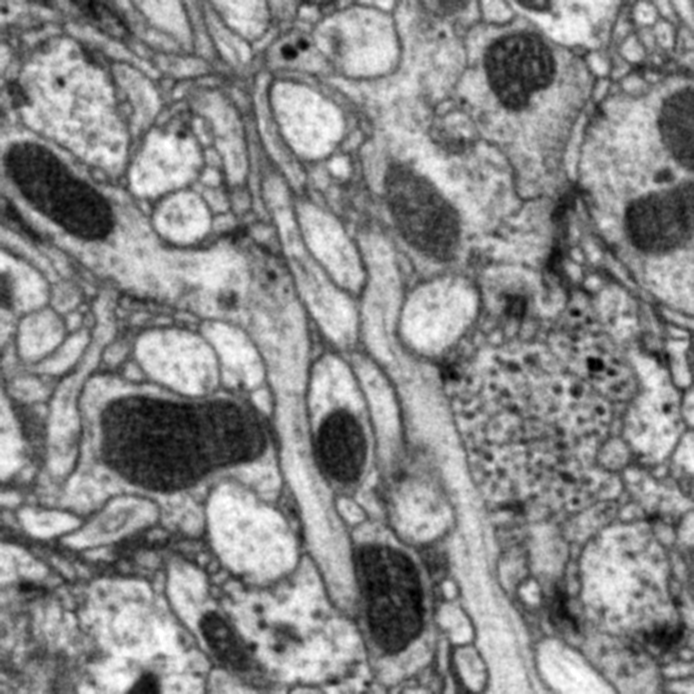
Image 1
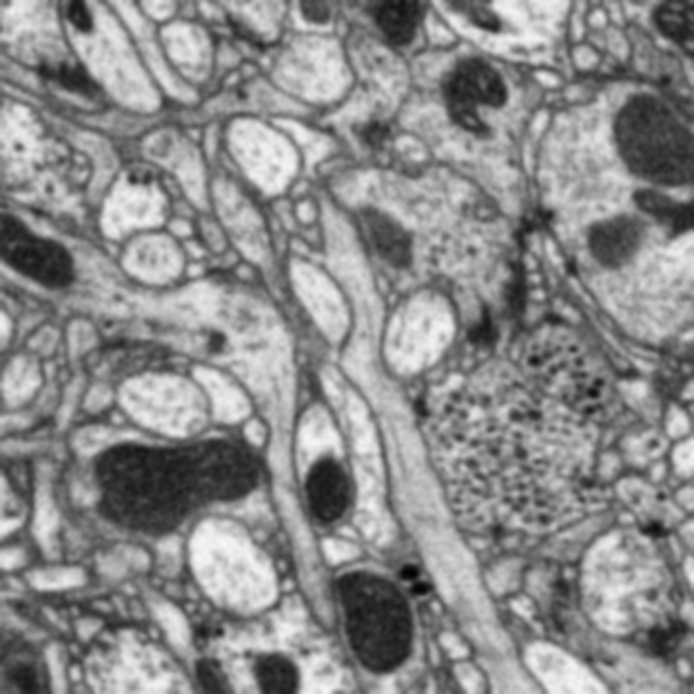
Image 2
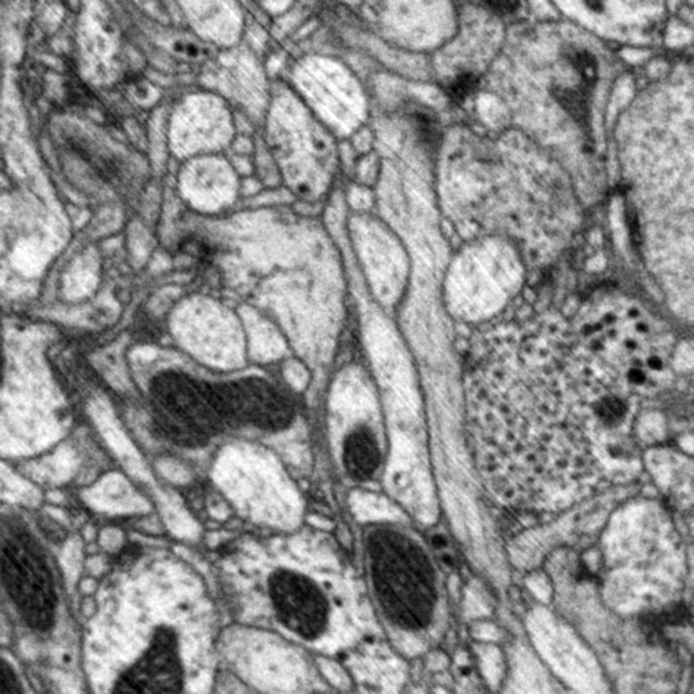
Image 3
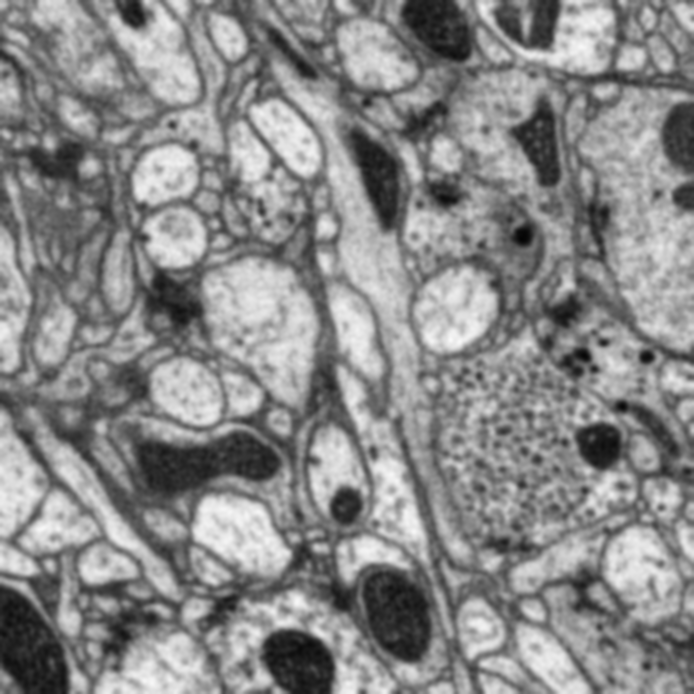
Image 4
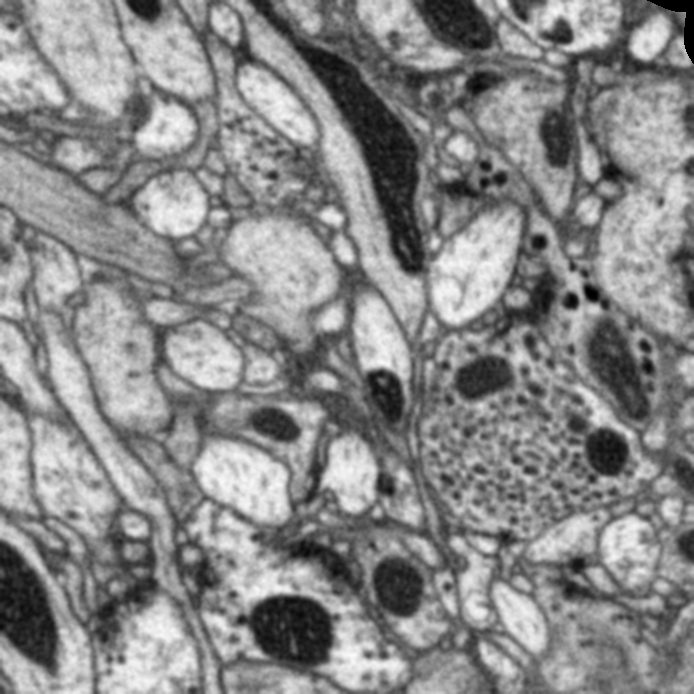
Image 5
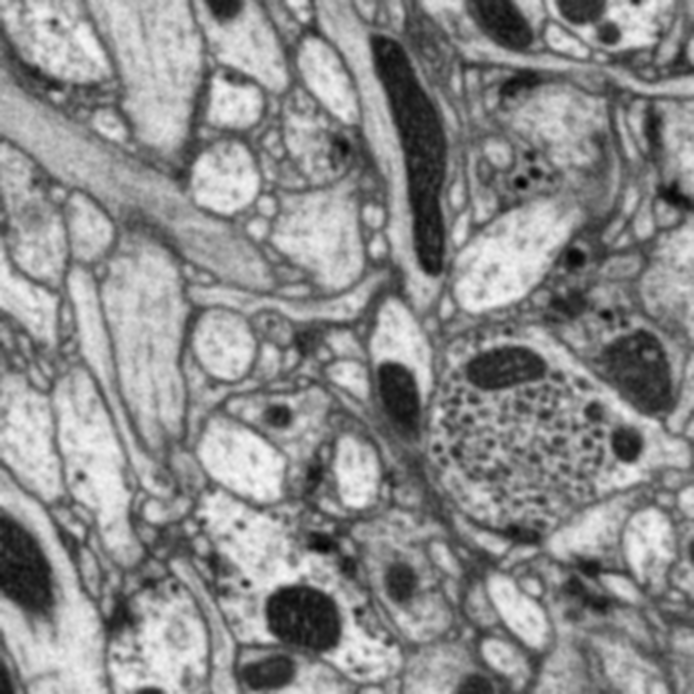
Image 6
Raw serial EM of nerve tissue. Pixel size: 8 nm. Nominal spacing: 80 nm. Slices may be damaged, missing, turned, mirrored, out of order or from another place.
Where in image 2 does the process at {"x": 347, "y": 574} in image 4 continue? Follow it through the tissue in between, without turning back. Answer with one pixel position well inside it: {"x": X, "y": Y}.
{"x": 337, "y": 552}

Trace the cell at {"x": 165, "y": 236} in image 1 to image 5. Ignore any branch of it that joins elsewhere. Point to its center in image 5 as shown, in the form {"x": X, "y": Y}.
{"x": 174, "y": 204}

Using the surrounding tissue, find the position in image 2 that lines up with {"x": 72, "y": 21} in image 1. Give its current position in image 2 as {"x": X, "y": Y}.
{"x": 30, "y": 89}

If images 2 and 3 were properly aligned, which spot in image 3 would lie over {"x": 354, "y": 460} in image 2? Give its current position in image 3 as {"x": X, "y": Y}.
{"x": 394, "y": 413}

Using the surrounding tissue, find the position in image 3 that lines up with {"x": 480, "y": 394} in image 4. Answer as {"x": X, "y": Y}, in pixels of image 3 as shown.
{"x": 501, "y": 360}

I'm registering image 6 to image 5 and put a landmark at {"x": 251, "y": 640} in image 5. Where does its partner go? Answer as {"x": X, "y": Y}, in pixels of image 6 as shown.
{"x": 265, "y": 628}

